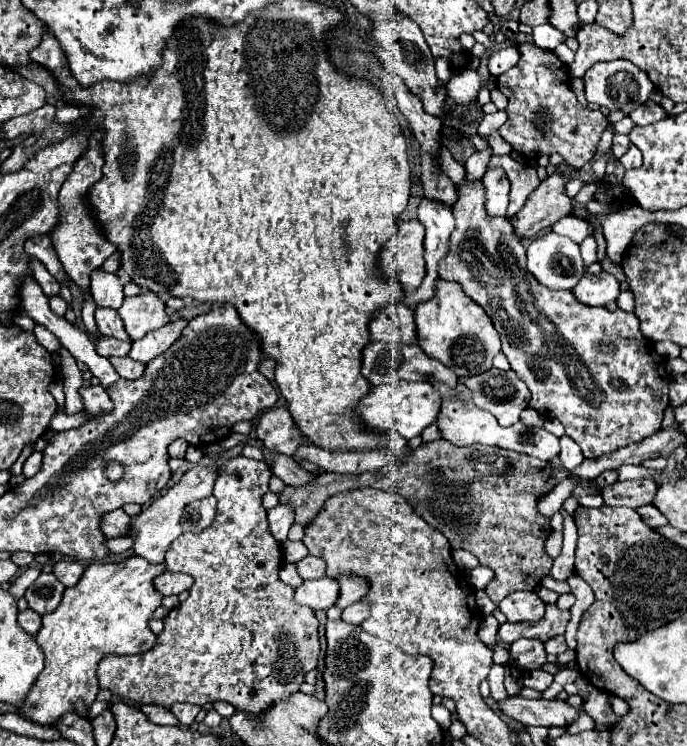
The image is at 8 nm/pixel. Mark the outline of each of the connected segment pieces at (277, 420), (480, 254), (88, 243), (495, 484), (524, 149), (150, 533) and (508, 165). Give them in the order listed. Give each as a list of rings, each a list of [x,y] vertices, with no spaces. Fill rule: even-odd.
[[[273,407],[265,411],[255,427],[255,433],[269,451],[283,455],[293,455],[303,441],[293,417],[285,407]]]
[[[477,181],[477,183],[463,183],[459,187],[459,193],[457,193],[457,203],[453,207],[453,215],[455,215],[455,221],[457,221],[457,227],[451,235],[451,251],[447,255],[447,259],[443,259],[443,267],[439,269],[441,273],[441,279],[445,281],[455,281],[463,287],[463,291],[483,307],[483,311],[491,317],[495,329],[499,331],[499,337],[501,337],[501,351],[507,355],[509,363],[511,363],[511,369],[517,373],[517,377],[529,387],[531,391],[531,401],[529,401],[529,407],[533,407],[535,411],[539,411],[543,417],[557,417],[563,427],[565,427],[565,435],[569,435],[583,451],[583,457],[585,459],[593,459],[593,457],[601,457],[601,455],[607,455],[607,453],[613,453],[621,447],[627,447],[631,443],[639,443],[643,441],[647,435],[653,435],[655,431],[661,429],[661,421],[663,421],[663,413],[665,409],[669,407],[669,383],[671,383],[671,375],[665,371],[665,359],[661,359],[651,345],[643,345],[643,343],[629,343],[625,341],[623,335],[641,335],[639,333],[639,319],[635,319],[633,313],[627,313],[627,311],[621,311],[621,309],[615,309],[615,311],[607,311],[605,307],[587,307],[579,301],[575,301],[575,297],[571,295],[571,291],[551,291],[547,287],[543,287],[539,281],[533,279],[533,275],[527,271],[525,267],[525,247],[521,245],[519,239],[515,239],[515,231],[511,231],[511,223],[507,223],[505,217],[489,217],[485,207],[483,207],[485,199],[483,199],[483,183]]]
[[[95,131],[91,135],[91,141],[89,141],[89,149],[87,149],[87,155],[81,157],[75,167],[73,167],[73,173],[67,177],[67,181],[63,183],[61,191],[59,191],[59,205],[61,205],[61,225],[57,225],[57,229],[51,233],[51,241],[55,243],[55,249],[57,249],[57,255],[59,255],[59,261],[63,263],[63,267],[67,269],[67,275],[71,277],[71,281],[79,287],[79,291],[83,293],[85,287],[89,287],[89,275],[93,269],[101,267],[103,261],[107,257],[111,257],[117,247],[113,247],[113,243],[109,243],[101,231],[99,231],[99,225],[95,221],[95,217],[91,215],[91,209],[87,205],[87,191],[93,183],[97,183],[101,179],[101,167],[103,167],[103,151],[99,147],[99,141],[101,141],[101,131]]]
[[[445,439],[431,441],[427,445],[421,445],[419,449],[411,451],[407,459],[399,459],[391,463],[385,469],[379,471],[369,471],[363,475],[339,475],[339,473],[323,473],[319,475],[311,485],[307,487],[285,487],[285,491],[279,495],[281,503],[291,501],[295,507],[295,523],[309,525],[313,519],[319,515],[323,503],[327,497],[341,493],[341,491],[351,491],[351,489],[361,489],[361,487],[375,487],[383,489],[389,493],[395,493],[415,509],[415,513],[427,523],[441,531],[451,549],[463,549],[473,553],[479,559],[479,565],[485,565],[493,569],[493,585],[485,587],[485,593],[493,603],[499,603],[505,595],[515,593],[515,591],[533,591],[543,577],[549,575],[553,559],[545,553],[543,545],[545,539],[551,533],[549,519],[539,513],[537,501],[547,495],[559,481],[567,479],[571,471],[563,467],[553,467],[549,461],[539,461],[531,455],[507,451],[507,449],[497,449],[497,447],[455,447],[447,443]]]
[[[515,43],[519,63],[497,77],[497,89],[509,99],[507,123],[499,129],[501,137],[527,159],[559,153],[565,165],[581,169],[597,151],[607,119],[599,111],[581,107],[569,87],[569,71],[553,51],[541,49],[535,43]]]
[[[213,463],[213,465],[207,465],[207,467],[193,465],[175,487],[171,487],[165,495],[157,497],[145,511],[141,511],[139,515],[131,517],[127,535],[133,537],[133,549],[135,549],[137,555],[145,557],[151,563],[161,563],[165,559],[165,553],[167,553],[169,545],[173,543],[173,539],[177,539],[181,535],[179,519],[183,515],[183,507],[187,503],[195,501],[195,499],[203,499],[203,497],[211,495],[219,467],[221,467],[219,463]]]
[[[493,155],[493,163],[505,171],[511,183],[507,215],[515,215],[515,211],[519,211],[519,207],[523,207],[523,203],[527,201],[527,195],[531,195],[531,191],[535,191],[535,187],[539,185],[537,171],[515,161],[511,155]]]

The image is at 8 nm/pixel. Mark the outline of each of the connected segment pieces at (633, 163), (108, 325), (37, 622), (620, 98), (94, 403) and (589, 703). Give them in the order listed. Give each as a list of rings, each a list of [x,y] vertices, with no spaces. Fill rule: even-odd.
[[[631,145],[629,147],[629,151],[619,159],[621,161],[621,165],[625,167],[625,169],[635,169],[635,167],[639,167],[641,165],[641,151],[635,147],[635,145]]]
[[[99,307],[95,311],[95,319],[97,319],[97,329],[101,335],[107,335],[107,337],[113,337],[119,341],[131,341],[131,337],[125,333],[123,321],[117,311],[111,311],[107,307]]]
[[[33,609],[21,611],[21,613],[19,613],[19,625],[21,625],[27,633],[35,635],[35,633],[41,629],[41,615],[35,613]]]
[[[625,59],[617,61],[607,61],[607,63],[595,63],[585,75],[583,75],[583,85],[585,85],[585,99],[589,103],[597,103],[601,107],[607,107],[609,111],[623,111],[629,115],[635,107],[643,105],[651,91],[655,89],[653,83],[649,81],[647,73],[641,71],[637,65]]]
[[[91,385],[91,387],[81,387],[79,395],[83,399],[83,409],[81,413],[87,415],[87,419],[95,419],[97,415],[105,415],[113,411],[113,401],[107,395],[107,391],[101,385]]]
[[[595,689],[588,697],[588,700],[583,703],[586,713],[589,713],[597,723],[603,723],[607,727],[613,727],[619,717],[615,717],[615,713],[611,711],[609,705],[609,697],[607,693]]]

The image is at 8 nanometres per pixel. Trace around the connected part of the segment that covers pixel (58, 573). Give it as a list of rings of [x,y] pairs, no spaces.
[[[63,559],[59,563],[53,565],[53,575],[65,585],[65,587],[71,587],[71,585],[77,585],[77,581],[81,579],[85,567],[79,563],[79,561],[73,561],[73,559]]]

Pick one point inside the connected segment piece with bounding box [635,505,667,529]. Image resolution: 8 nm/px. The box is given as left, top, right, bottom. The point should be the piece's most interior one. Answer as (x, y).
(650, 515)

